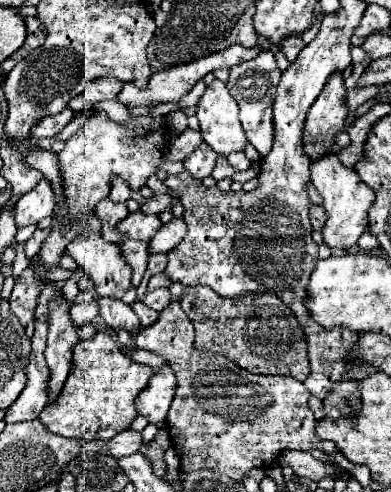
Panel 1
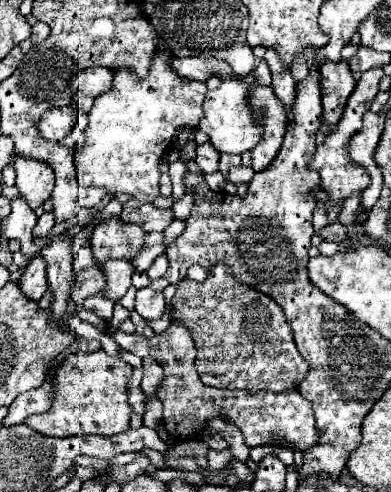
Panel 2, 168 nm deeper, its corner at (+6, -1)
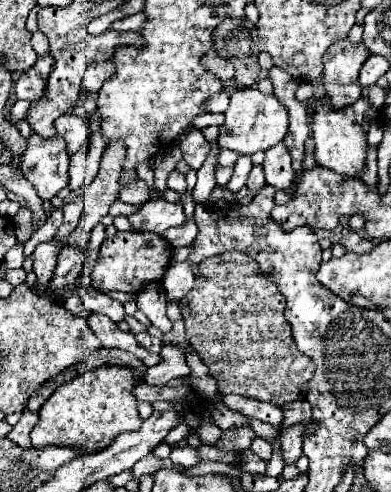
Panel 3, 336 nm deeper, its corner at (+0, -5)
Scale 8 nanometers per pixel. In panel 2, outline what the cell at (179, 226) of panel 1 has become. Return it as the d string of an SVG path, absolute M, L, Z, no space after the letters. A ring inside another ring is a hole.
M184 193L178 201L174 201L174 205L170 207L170 211L174 213L174 219L176 219L176 221L186 221L186 219L190 217L192 205L194 205L192 193Z

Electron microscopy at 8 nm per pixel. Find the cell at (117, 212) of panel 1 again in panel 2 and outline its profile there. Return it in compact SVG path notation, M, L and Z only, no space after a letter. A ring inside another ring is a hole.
M120 217L104 219L94 227L90 247L96 261L106 261L108 257L116 259L132 259L142 243L144 243L144 231L138 225L130 225L120 221Z

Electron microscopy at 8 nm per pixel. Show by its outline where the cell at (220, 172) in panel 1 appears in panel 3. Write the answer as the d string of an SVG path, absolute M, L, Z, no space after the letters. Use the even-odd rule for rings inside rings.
M254 165L252 171L250 171L250 175L248 175L248 189L250 189L250 193L252 193L252 195L258 193L264 185L266 185L266 181L264 181L262 165Z

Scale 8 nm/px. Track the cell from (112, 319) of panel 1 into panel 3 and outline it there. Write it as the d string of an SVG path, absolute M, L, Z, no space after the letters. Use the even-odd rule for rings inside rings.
M78 289L84 305L88 311L92 313L102 313L106 317L110 317L114 323L120 323L124 321L126 313L124 313L124 305L110 299L106 293L100 293L96 289Z

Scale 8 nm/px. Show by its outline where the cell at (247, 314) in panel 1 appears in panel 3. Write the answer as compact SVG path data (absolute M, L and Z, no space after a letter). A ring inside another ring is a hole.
M236 249L204 259L198 265L194 289L180 301L180 311L186 323L190 345L208 367L208 375L214 377L218 393L234 393L258 401L270 401L274 405L286 405L306 397L306 385L314 373L314 363L294 345L292 329L284 319L286 299L282 297L278 285L256 275L256 271L260 271L258 263Z

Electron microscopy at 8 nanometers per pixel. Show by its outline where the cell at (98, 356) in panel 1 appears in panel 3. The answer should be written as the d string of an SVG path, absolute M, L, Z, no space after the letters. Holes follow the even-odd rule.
M100 367L60 385L38 411L40 421L30 433L32 447L44 449L48 445L58 445L94 453L106 449L124 431L138 431L142 419L132 389L134 375L126 367Z

